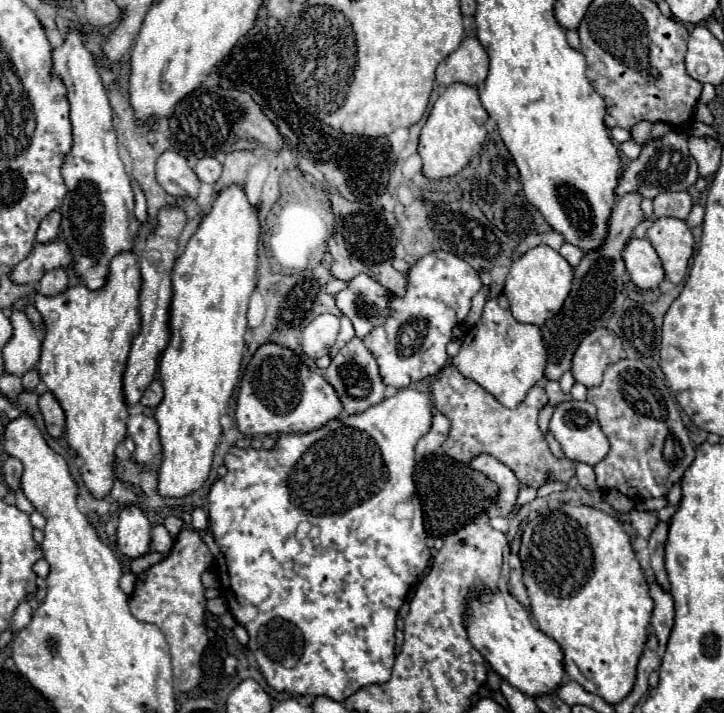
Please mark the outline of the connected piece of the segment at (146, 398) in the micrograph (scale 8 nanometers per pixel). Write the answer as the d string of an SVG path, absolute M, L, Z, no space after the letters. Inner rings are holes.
M154 379L154 381L146 387L146 391L144 391L140 403L154 409L154 407L160 405L160 399L164 399L164 389L162 389L162 383L160 383L158 379Z

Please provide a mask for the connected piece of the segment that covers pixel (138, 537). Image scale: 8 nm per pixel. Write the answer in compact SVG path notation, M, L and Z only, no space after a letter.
M128 505L118 515L118 549L130 557L142 557L150 549L152 525L144 511L136 505Z

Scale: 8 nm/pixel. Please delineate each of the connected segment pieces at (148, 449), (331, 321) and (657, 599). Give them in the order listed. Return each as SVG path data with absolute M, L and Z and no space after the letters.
M134 415L128 419L128 433L136 443L134 459L138 463L148 463L154 457L158 457L160 451L160 433L158 433L158 423L154 417L146 415Z
M332 313L318 315L302 331L302 351L312 359L320 359L332 349L338 337L338 327L340 327L340 319L336 315Z
M648 579L650 595L654 599L654 613L652 613L652 627L658 635L660 649L664 649L668 635L674 625L674 599L668 591L664 591L654 579Z

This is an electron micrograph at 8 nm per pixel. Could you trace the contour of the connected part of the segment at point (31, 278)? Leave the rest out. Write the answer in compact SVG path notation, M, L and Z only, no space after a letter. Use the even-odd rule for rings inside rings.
M60 241L40 243L30 251L26 259L22 259L10 271L10 281L16 285L38 283L46 271L52 271L56 267L68 267L70 261L72 257L66 243L60 243Z

